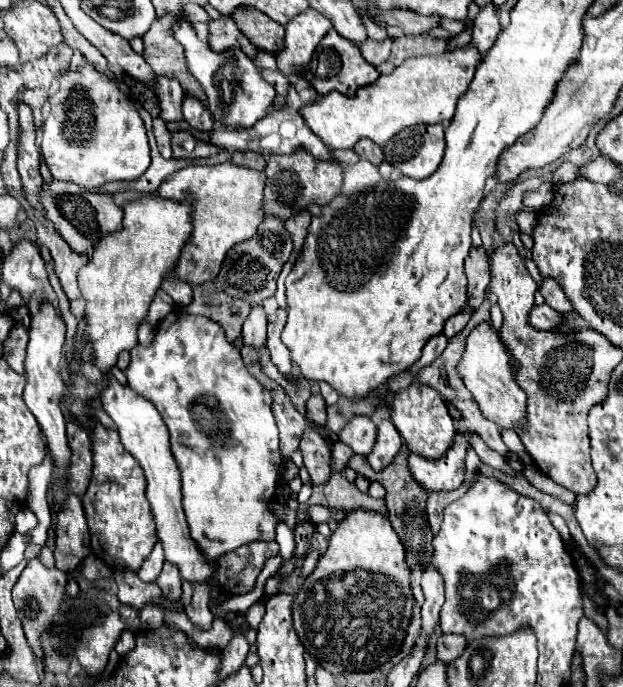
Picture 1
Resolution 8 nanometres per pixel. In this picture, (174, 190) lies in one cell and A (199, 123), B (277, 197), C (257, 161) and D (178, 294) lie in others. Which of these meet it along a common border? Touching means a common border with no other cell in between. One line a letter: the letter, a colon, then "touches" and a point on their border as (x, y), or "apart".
A: apart
B: touches (263, 192)
C: touches (245, 166)
D: touches (182, 280)

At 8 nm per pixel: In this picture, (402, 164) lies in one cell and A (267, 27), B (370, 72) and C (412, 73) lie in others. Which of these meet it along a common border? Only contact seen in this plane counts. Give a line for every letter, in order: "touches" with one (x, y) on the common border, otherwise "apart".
A: apart
B: apart
C: touches (411, 126)

